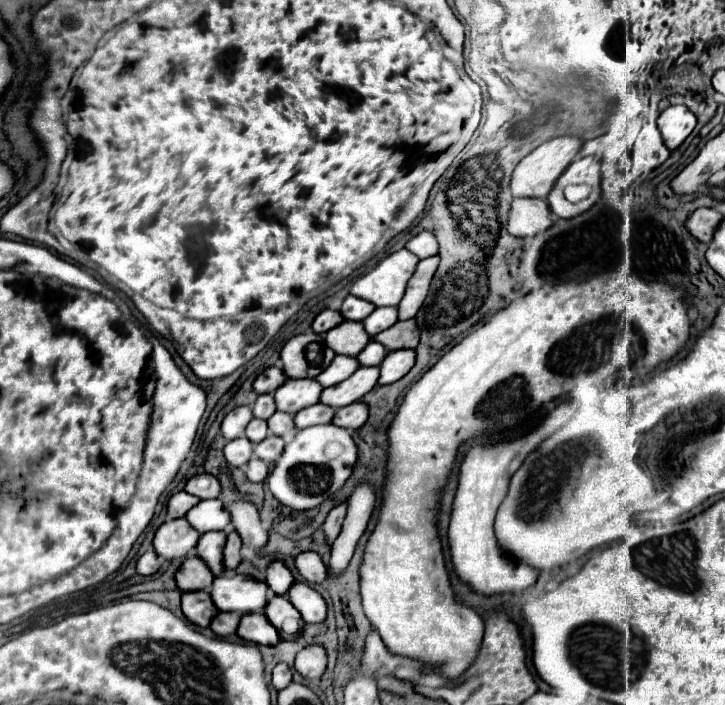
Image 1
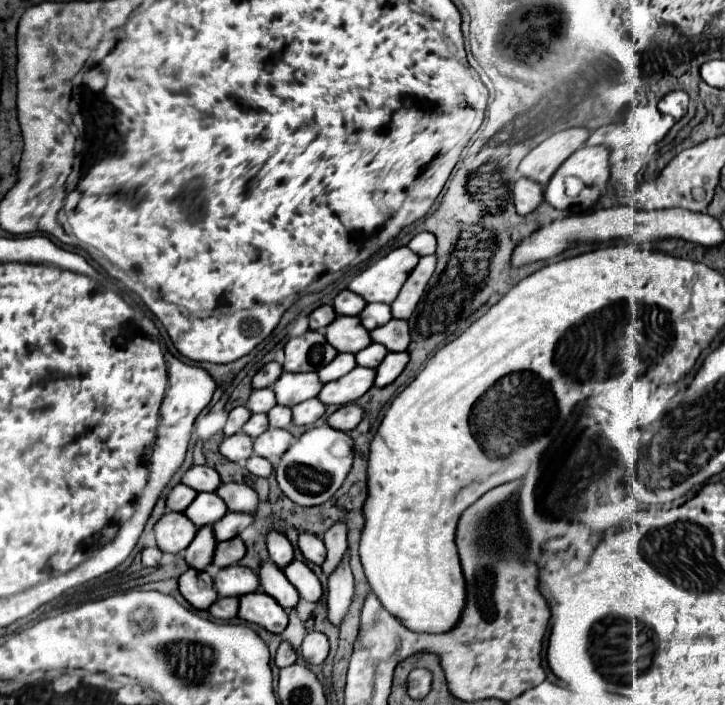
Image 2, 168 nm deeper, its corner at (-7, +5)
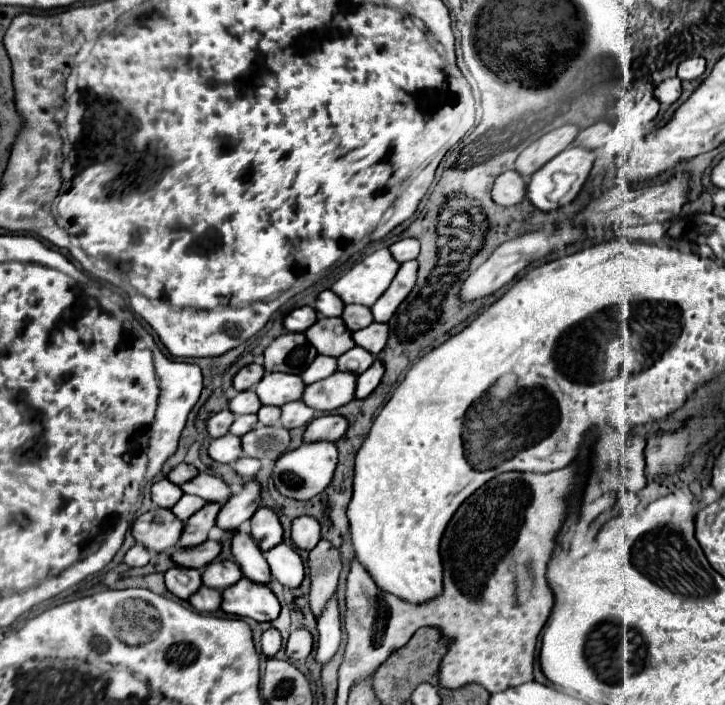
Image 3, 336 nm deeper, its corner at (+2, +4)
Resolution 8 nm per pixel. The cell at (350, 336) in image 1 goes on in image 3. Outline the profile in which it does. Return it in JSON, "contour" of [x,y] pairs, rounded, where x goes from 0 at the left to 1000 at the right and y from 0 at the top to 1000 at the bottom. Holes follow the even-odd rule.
{"contour":[[[441,451],[433,462],[425,465],[422,479],[439,496],[439,502],[461,508],[491,491],[486,482],[486,471],[469,451]]]}

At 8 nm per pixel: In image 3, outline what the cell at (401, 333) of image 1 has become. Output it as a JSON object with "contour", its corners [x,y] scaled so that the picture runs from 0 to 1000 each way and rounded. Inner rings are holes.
{"contour":[[[516,457],[516,460],[510,460],[510,462],[505,462],[505,465],[494,468],[494,471],[488,471],[486,479],[488,479],[488,485],[494,491],[505,494],[513,502],[521,502],[532,491],[532,482],[535,482],[535,460]]]}

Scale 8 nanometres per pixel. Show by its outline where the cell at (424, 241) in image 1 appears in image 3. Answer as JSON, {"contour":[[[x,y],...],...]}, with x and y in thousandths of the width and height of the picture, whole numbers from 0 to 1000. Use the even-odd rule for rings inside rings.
{"contour":[[[554,338],[538,349],[541,363],[554,374],[560,369],[571,369],[579,360],[579,343],[574,338]]]}

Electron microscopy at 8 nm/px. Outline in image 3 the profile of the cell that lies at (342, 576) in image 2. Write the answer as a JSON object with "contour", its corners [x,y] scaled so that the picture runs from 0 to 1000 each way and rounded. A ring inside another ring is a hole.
{"contour":[[[461,843],[450,854],[450,868],[439,877],[439,922],[436,922],[436,936],[441,942],[450,942],[461,925],[469,916],[472,896],[469,896],[469,862],[466,862],[466,845]]]}

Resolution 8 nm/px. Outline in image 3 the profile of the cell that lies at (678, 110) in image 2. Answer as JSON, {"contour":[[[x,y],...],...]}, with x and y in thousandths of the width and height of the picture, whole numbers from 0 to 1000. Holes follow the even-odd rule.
{"contour":[[[924,111],[924,113],[916,113],[905,128],[902,128],[902,136],[910,148],[930,148],[941,133],[941,125],[938,125],[938,113],[935,111]]]}

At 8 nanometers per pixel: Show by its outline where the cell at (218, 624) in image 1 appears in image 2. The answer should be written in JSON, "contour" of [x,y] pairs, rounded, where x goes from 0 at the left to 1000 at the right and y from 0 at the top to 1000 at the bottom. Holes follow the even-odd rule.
{"contour":[[[302,847],[286,867],[297,875],[297,878],[321,878],[327,875],[327,864],[330,864],[330,850],[327,847]]]}

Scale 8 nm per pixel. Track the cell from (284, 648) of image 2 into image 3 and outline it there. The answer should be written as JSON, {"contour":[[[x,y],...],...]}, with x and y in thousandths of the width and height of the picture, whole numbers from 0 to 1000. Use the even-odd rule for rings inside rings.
{"contour":[[[372,891],[361,899],[361,925],[370,930],[370,933],[378,933],[383,928],[383,922],[389,919],[389,902],[383,894]]]}

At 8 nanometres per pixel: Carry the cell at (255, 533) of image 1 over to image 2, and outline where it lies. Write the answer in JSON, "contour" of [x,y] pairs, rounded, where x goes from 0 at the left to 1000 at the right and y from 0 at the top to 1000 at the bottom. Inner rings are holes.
{"contour":[[[305,685],[305,691],[297,696],[313,716],[313,725],[354,725],[354,699],[335,685]]]}

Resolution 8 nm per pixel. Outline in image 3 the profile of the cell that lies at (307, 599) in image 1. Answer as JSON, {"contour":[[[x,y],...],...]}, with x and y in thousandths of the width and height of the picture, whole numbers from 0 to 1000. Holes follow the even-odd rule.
{"contour":[[[392,769],[378,774],[367,783],[367,794],[372,800],[372,811],[378,823],[383,823],[389,831],[411,834],[419,823],[419,803],[411,783]]]}

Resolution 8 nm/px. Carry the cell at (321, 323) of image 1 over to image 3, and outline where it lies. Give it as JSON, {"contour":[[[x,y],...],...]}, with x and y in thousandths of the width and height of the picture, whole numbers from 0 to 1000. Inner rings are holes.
{"contour":[[[417,434],[403,440],[394,451],[392,451],[392,462],[400,471],[422,471],[433,457],[439,454],[436,443],[430,434]]]}

